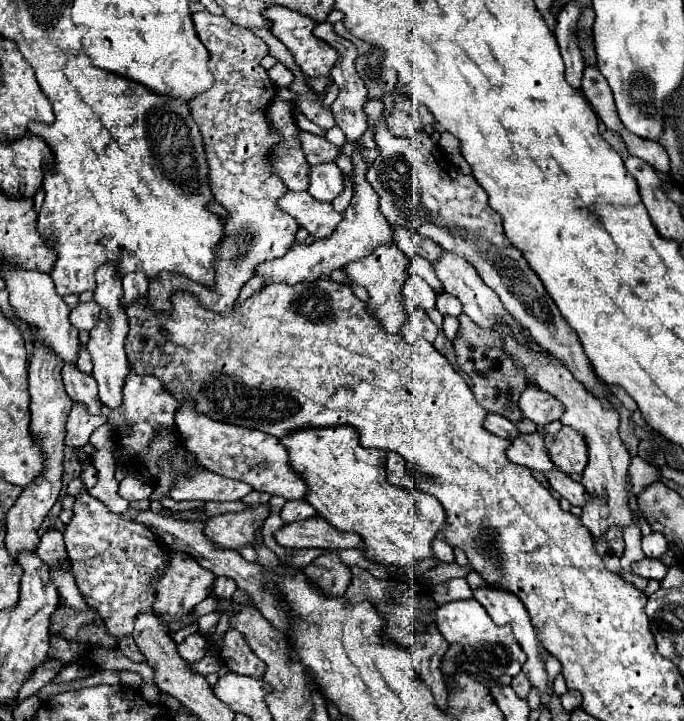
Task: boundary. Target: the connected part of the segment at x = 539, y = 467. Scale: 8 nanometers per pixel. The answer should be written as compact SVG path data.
M553 421L549 425L545 425L541 431L535 431L531 435L521 435L519 439L515 439L507 451L509 459L515 461L517 465L523 465L523 467L529 467L529 469L535 469L535 471L551 471L553 469L553 463L545 451L545 445L543 445L543 437L549 433L555 433L561 429L561 423L559 421Z

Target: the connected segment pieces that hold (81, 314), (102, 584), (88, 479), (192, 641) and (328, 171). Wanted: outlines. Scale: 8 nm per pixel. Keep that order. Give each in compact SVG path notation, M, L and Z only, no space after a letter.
M95 301L89 303L79 303L75 309L71 309L71 323L79 329L79 331L91 331L97 321L99 321L99 305Z
M83 493L77 497L77 503L73 507L73 519L65 525L65 543L69 549L69 559L75 571L75 581L81 587L87 603L95 607L109 631L117 633L117 639L133 633L133 623L139 613L153 613L155 603L155 579L161 575L161 571L167 567L171 555L175 553L159 535L155 535L147 525L125 519L123 515L111 513L99 499L95 499L89 493Z
M83 457L83 459L81 459L81 465L83 465L81 479L83 479L83 481L85 481L85 485L91 489L91 487L97 483L97 471L95 471L95 467L91 465L89 457Z
M193 633L177 645L179 655L189 662L199 661L207 653L207 639L201 633Z
M335 163L309 167L309 189L315 199L331 203L343 191L343 175Z

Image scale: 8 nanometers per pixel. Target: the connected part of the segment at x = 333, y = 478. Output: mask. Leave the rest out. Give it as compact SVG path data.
M353 427L297 431L295 435L281 439L281 443L287 447L295 471L309 483L307 501L333 527L361 535L361 551L367 559L397 567L405 567L411 561L435 559L431 543L441 537L445 511L431 495L387 483L387 451L361 447L359 433Z

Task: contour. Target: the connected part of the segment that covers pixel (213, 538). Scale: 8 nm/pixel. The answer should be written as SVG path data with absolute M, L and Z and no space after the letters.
M255 505L241 513L213 515L205 521L205 537L219 549L241 549L253 545L255 529L267 519L269 505Z

